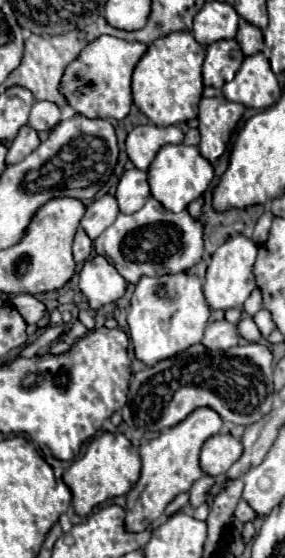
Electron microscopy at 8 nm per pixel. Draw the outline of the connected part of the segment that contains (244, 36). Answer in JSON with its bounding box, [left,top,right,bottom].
[235,18,265,56]

